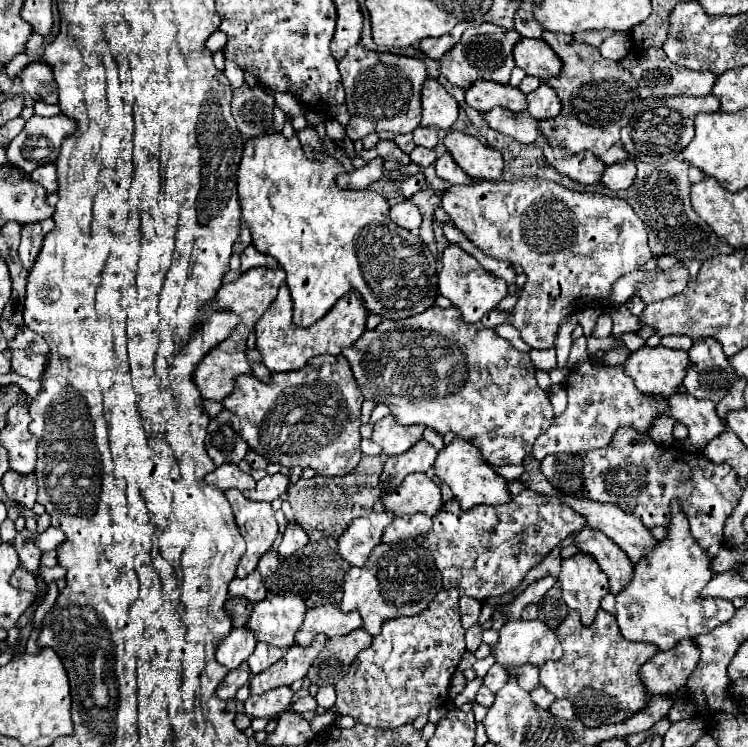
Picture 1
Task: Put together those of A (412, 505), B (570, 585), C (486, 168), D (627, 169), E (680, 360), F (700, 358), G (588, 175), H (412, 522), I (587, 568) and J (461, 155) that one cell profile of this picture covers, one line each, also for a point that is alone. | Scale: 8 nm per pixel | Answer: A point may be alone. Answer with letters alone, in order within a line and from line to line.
A
B I
C J
D
E
F
G
H

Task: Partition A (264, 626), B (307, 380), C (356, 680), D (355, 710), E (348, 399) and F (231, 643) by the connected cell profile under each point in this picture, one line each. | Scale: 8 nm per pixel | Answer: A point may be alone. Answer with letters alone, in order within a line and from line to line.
A
B E
C D
F

